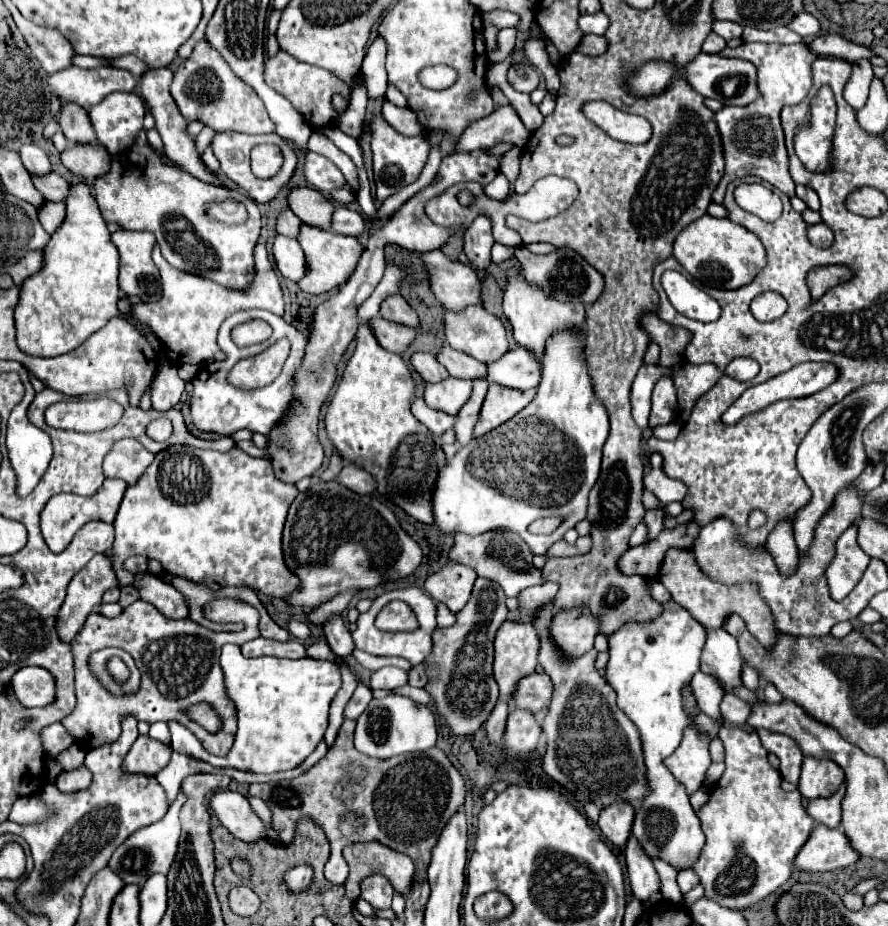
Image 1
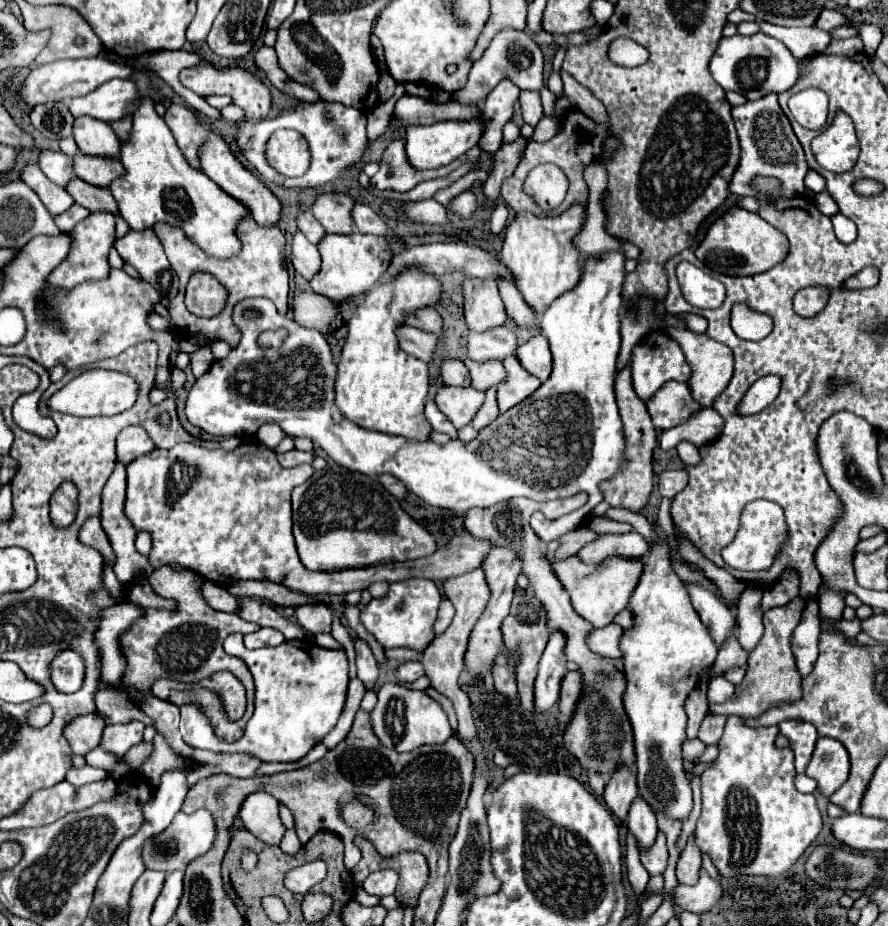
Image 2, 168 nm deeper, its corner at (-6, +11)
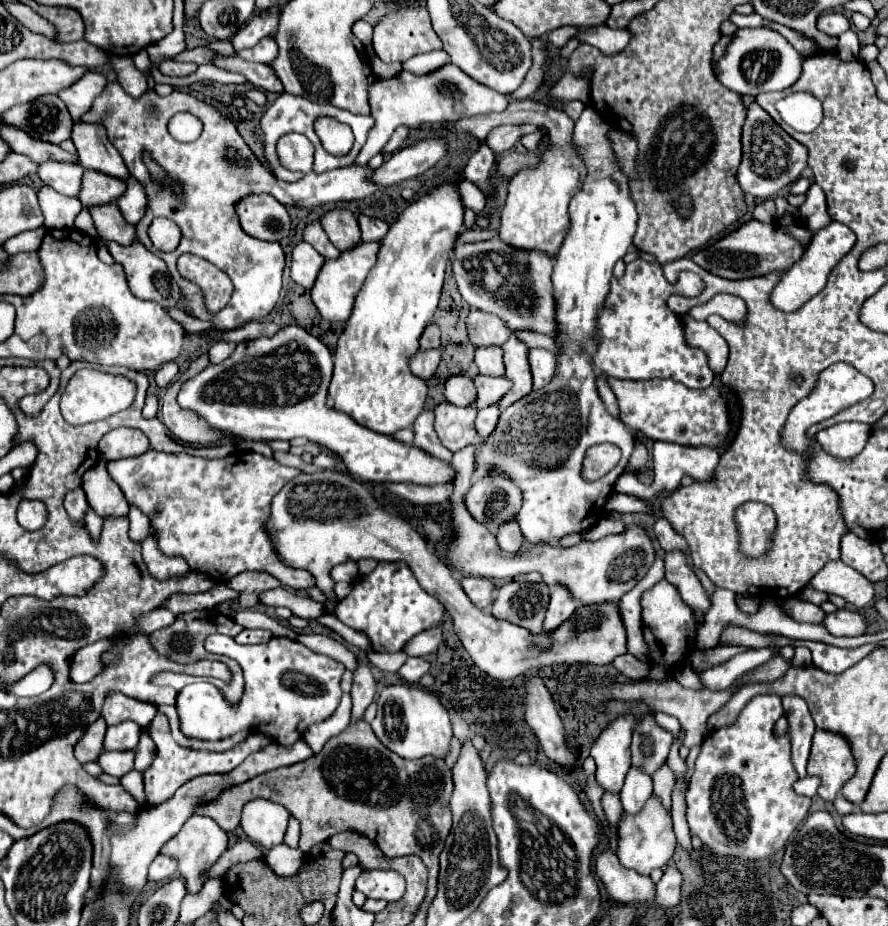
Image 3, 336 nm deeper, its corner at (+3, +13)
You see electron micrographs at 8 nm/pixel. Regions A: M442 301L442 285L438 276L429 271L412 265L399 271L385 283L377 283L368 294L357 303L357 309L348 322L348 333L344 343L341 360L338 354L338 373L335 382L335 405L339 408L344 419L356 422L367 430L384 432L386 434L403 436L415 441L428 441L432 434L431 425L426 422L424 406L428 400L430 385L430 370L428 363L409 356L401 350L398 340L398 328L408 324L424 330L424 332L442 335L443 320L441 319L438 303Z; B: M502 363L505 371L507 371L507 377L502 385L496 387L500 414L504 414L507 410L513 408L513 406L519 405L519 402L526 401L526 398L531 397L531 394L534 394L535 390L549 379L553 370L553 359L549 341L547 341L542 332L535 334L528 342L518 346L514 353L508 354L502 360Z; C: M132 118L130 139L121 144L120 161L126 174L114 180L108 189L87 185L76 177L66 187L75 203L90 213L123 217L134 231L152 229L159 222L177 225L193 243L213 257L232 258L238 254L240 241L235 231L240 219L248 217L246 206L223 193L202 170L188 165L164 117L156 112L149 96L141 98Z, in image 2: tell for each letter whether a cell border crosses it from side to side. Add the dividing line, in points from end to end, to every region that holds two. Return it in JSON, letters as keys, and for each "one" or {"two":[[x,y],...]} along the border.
{"A":{"two":[[436,307],[427,306],[417,309],[405,319],[407,323]]},"B":{"two":[[515,352],[521,364],[541,383]]},"C":{"two":[[108,188],[116,202],[120,216]]}}

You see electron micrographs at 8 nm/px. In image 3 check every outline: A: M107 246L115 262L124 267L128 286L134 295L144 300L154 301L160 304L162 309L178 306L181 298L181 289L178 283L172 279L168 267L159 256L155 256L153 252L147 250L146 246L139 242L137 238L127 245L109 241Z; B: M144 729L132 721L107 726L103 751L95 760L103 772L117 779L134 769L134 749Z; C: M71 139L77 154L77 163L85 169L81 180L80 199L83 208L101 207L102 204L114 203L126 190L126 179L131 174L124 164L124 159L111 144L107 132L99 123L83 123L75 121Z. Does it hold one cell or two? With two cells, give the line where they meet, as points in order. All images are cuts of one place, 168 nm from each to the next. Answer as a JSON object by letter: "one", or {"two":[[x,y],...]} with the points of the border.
{"A":"one","B":{"two":[[103,751],[118,750],[133,751]]},"C":{"two":[[85,170],[97,169],[125,180]]}}

